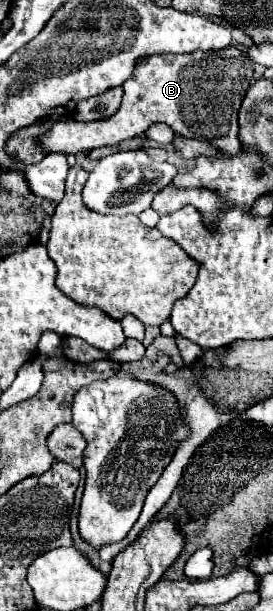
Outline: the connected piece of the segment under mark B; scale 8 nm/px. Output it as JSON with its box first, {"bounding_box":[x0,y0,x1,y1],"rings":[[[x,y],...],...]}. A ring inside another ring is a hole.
{"bounding_box":[41,45,253,155],"rings":[[[229,45],[219,51],[195,51],[185,55],[153,55],[137,63],[133,75],[123,83],[123,101],[115,115],[103,121],[81,123],[75,119],[59,121],[43,135],[41,145],[45,153],[57,151],[75,155],[95,147],[107,147],[131,137],[143,137],[153,123],[169,125],[185,139],[207,141],[213,147],[237,155],[241,143],[237,139],[237,113],[247,87],[253,81],[251,59]]]}

